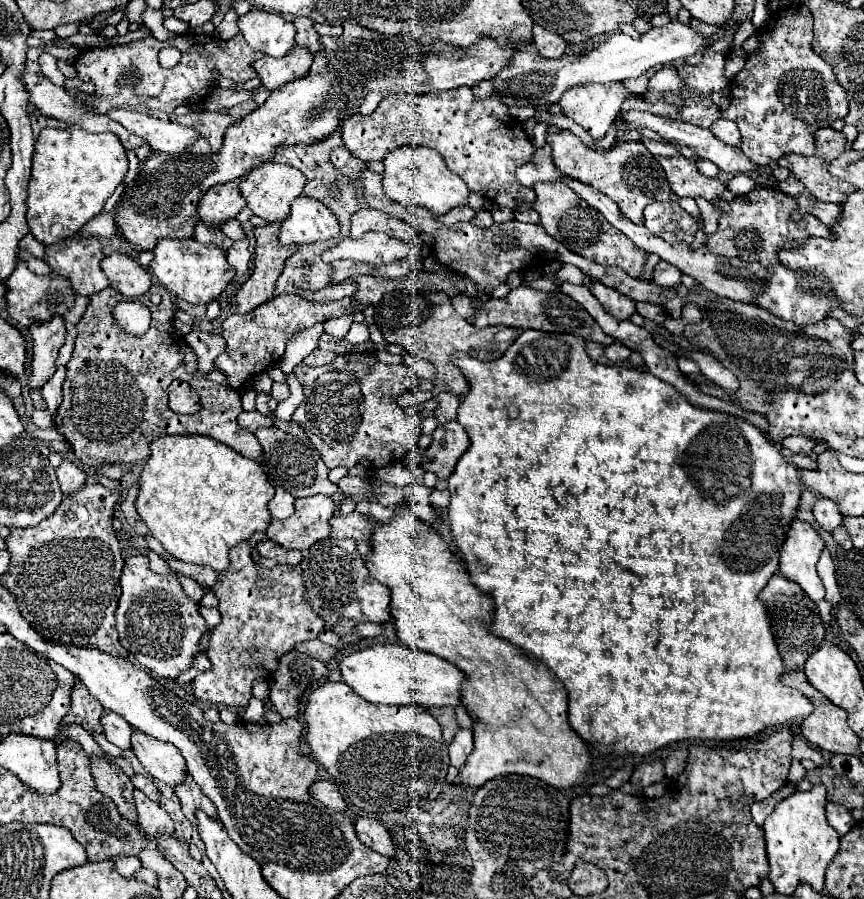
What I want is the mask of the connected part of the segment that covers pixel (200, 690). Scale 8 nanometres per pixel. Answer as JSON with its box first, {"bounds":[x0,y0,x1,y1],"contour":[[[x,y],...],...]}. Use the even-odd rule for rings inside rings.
{"bounds":[193,541,323,710],"contour":[[[243,541],[232,548],[229,552],[229,568],[219,574],[217,584],[211,588],[219,600],[219,612],[221,612],[221,624],[213,630],[209,648],[207,648],[207,658],[213,664],[209,672],[197,674],[193,680],[193,694],[195,698],[209,702],[209,704],[219,704],[219,706],[231,706],[237,710],[243,710],[249,698],[253,696],[251,684],[255,678],[269,678],[269,674],[275,672],[277,660],[293,650],[297,642],[303,640],[313,640],[317,634],[323,630],[323,624],[319,616],[313,616],[313,610],[309,608],[309,602],[303,600],[303,584],[301,584],[301,568],[285,568],[285,566],[275,566],[275,568],[259,568],[253,564],[251,558],[251,546],[249,541]]]}

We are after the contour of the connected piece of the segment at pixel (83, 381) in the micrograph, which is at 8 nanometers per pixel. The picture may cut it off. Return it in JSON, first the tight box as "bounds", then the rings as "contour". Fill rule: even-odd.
{"bounds":[55,284,261,468],"contour":[[[153,284],[153,288],[145,294],[145,306],[149,306],[153,318],[151,318],[149,332],[141,336],[133,336],[121,330],[121,326],[115,322],[113,308],[121,300],[125,300],[125,296],[119,294],[115,288],[107,288],[105,292],[93,294],[87,312],[77,324],[79,334],[75,338],[73,356],[67,364],[67,376],[63,382],[63,402],[55,416],[57,432],[63,434],[67,442],[73,446],[75,458],[81,464],[93,466],[93,468],[103,464],[141,462],[149,458],[149,444],[153,438],[159,438],[165,434],[205,434],[219,442],[225,442],[227,446],[231,446],[233,450],[237,450],[239,454],[251,460],[261,460],[259,440],[255,438],[255,434],[251,434],[249,430],[237,424],[237,416],[243,410],[239,392],[233,392],[223,384],[215,384],[197,374],[197,356],[173,326],[171,294],[161,284]],[[177,378],[185,378],[192,385],[193,390],[201,396],[201,412],[193,416],[183,416],[183,414],[175,414],[167,406],[167,388]]]}

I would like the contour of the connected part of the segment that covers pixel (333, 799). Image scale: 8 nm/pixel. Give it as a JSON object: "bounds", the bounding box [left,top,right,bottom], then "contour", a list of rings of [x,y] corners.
{"bounds":[309,780,347,812],"contour":[[[317,780],[317,782],[309,788],[309,794],[311,794],[315,800],[319,800],[321,804],[325,804],[327,808],[335,810],[335,812],[345,812],[345,808],[347,808],[347,804],[345,804],[343,796],[339,794],[337,786],[335,786],[333,782],[329,782],[329,780]]]}

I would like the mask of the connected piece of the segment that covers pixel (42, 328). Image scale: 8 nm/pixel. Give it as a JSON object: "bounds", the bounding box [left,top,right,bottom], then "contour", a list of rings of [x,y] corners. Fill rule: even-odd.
{"bounds":[29,316,65,392],"contour":[[[53,316],[51,322],[35,322],[29,328],[31,344],[33,344],[33,360],[31,360],[31,374],[29,374],[31,392],[41,390],[55,374],[55,360],[59,348],[65,342],[65,334],[53,334],[53,326],[57,330],[65,330],[63,320],[59,316]]]}

